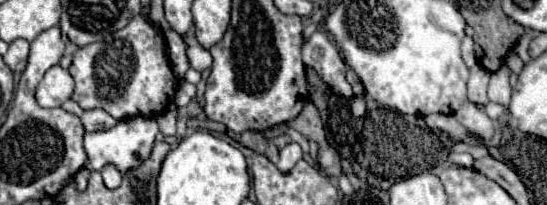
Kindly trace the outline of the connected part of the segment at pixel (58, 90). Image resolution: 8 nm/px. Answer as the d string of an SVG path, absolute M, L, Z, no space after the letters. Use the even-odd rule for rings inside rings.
M53 65L37 87L37 103L41 107L61 107L73 93L73 77L61 65Z

